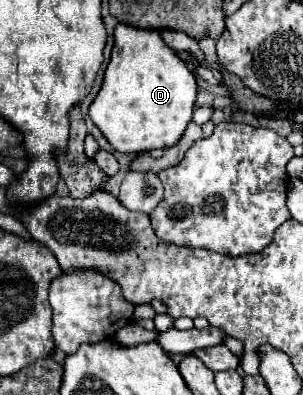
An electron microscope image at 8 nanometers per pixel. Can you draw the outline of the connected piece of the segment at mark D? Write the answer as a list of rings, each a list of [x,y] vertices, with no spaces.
[[[118,23],[114,29],[114,51],[106,67],[104,83],[90,105],[90,117],[94,125],[104,133],[110,145],[120,153],[140,153],[154,149],[168,149],[180,141],[186,125],[192,121],[194,101],[196,101],[196,81],[186,63],[162,41],[158,31],[134,29],[130,25]]]

